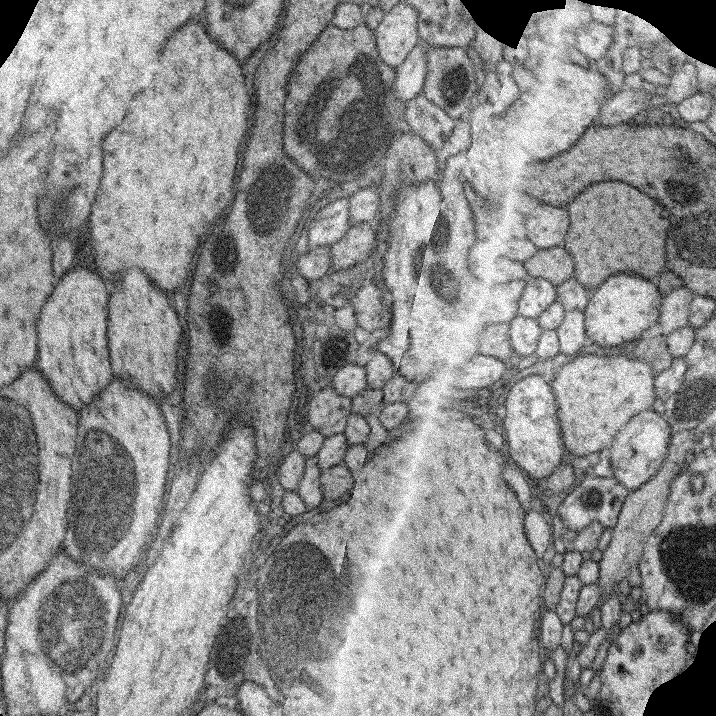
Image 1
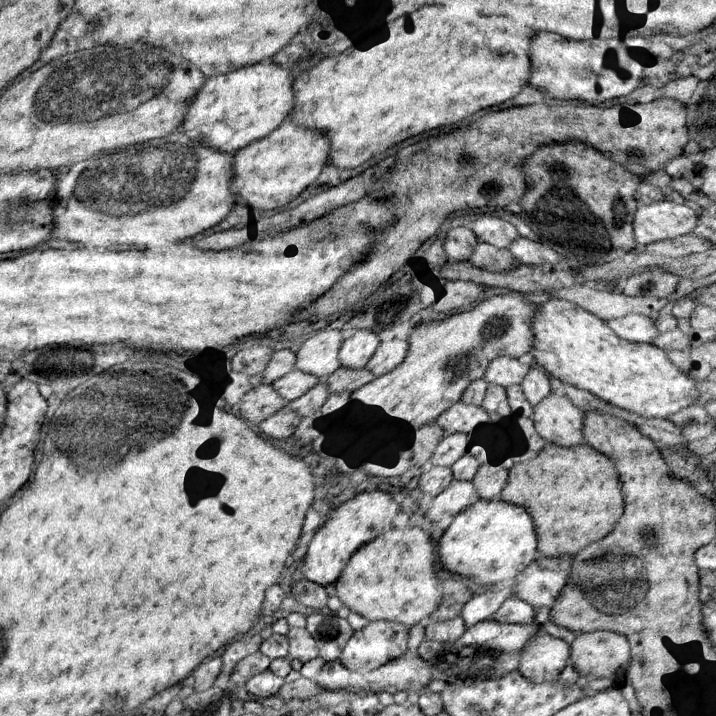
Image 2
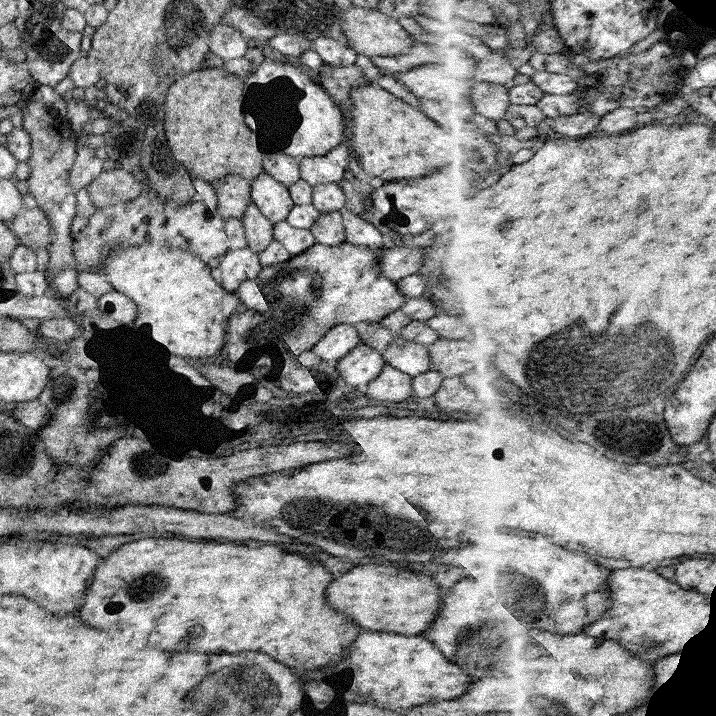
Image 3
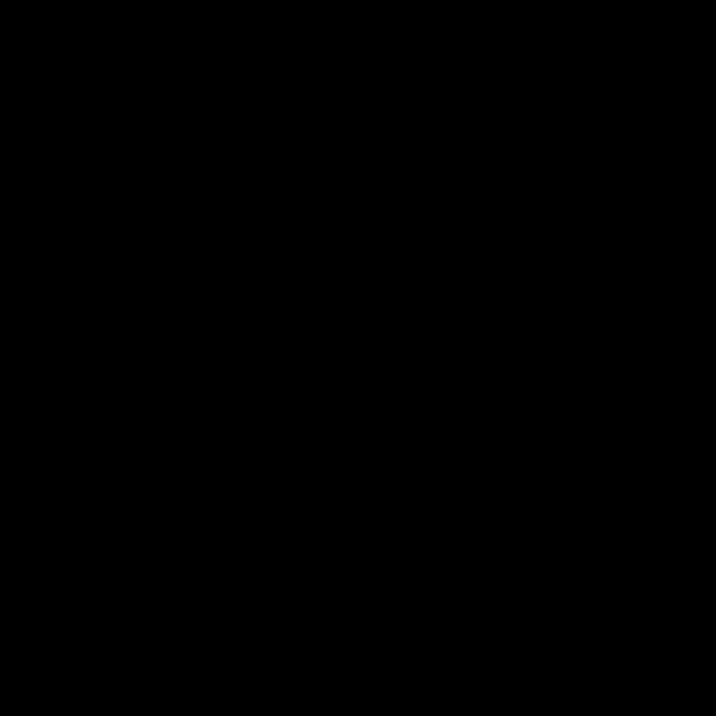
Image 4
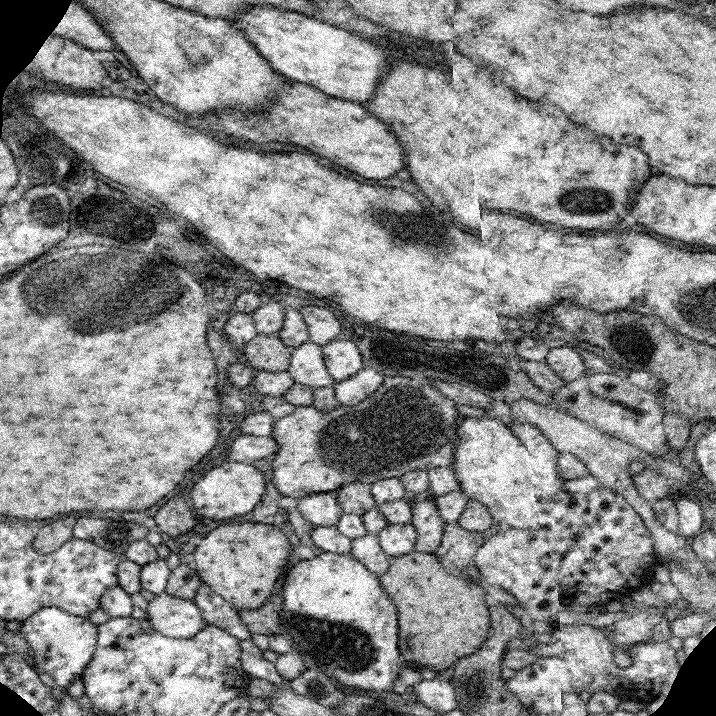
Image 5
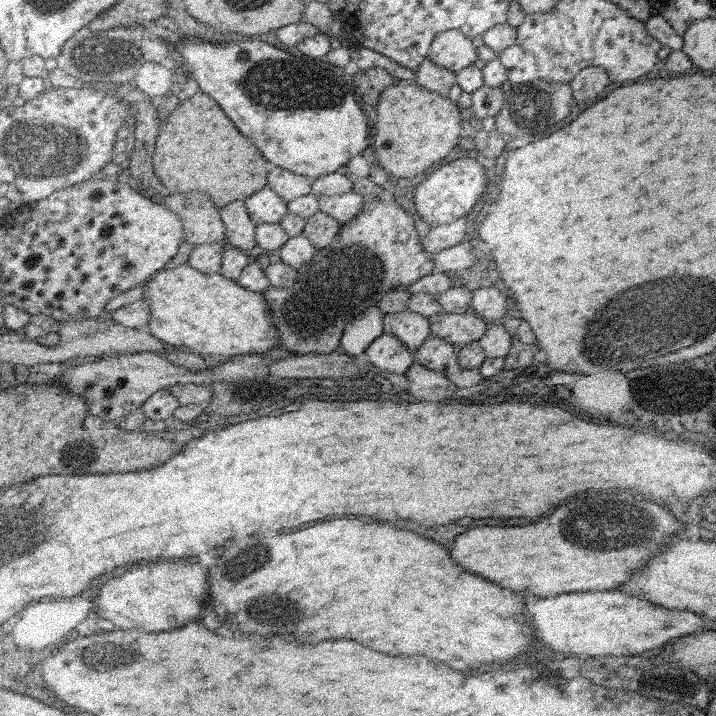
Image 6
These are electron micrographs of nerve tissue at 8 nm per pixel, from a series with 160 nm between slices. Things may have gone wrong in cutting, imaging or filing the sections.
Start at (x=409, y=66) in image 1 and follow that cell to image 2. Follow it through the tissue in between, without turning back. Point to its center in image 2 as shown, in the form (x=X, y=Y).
(x=687, y=245)

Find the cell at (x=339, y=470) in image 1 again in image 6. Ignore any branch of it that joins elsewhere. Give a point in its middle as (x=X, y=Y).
(x=459, y=329)

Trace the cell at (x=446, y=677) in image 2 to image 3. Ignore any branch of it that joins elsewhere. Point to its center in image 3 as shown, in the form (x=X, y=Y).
(x=293, y=1)

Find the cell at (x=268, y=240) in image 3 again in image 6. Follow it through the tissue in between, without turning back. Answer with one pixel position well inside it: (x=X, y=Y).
(x=241, y=228)

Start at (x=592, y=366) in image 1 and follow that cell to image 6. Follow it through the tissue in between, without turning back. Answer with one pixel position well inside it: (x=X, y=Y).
(x=415, y=127)

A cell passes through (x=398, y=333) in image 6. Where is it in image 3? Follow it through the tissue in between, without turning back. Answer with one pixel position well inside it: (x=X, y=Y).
(x=411, y=358)

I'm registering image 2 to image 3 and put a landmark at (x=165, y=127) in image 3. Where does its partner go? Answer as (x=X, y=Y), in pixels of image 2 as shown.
(x=611, y=480)

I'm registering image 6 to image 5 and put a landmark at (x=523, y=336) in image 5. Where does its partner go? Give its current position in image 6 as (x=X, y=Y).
(x=212, y=419)

